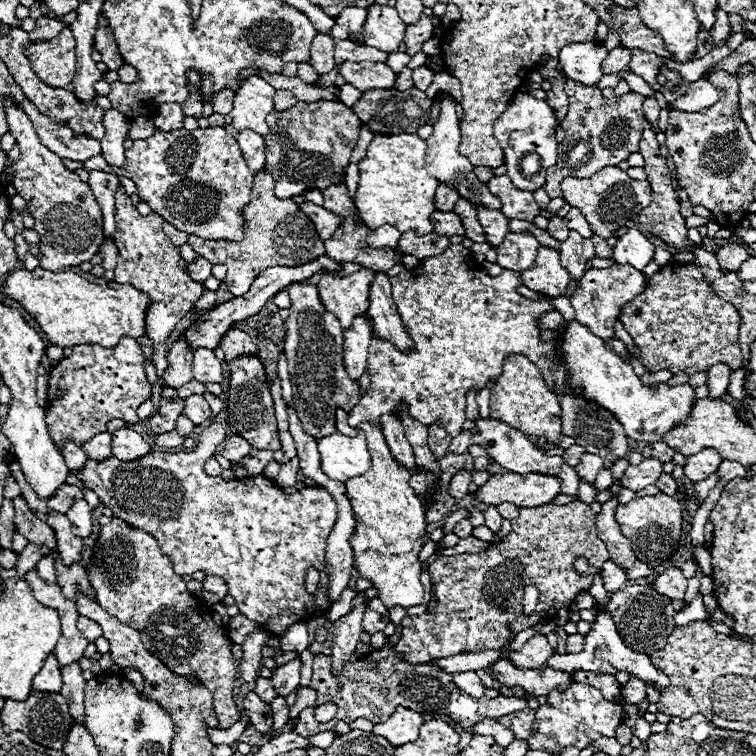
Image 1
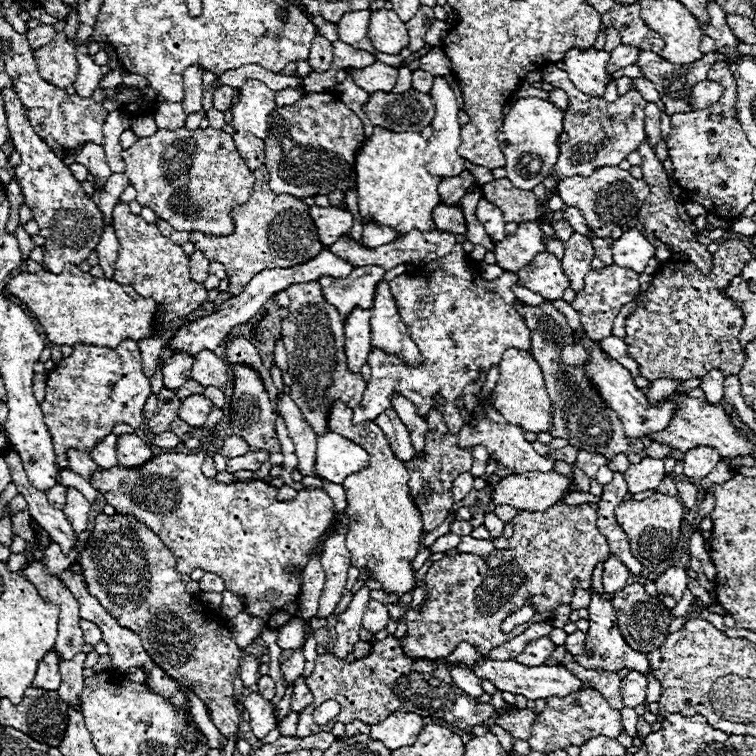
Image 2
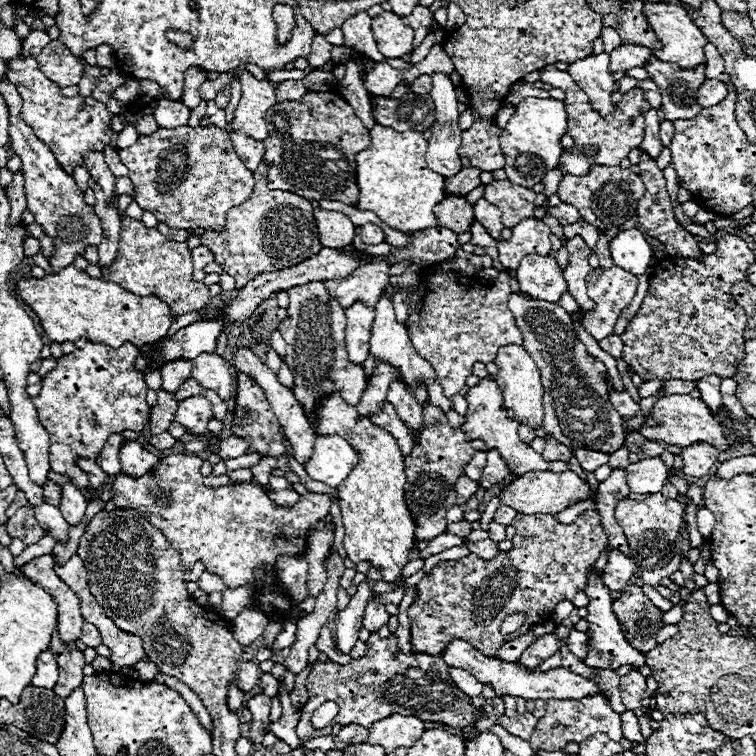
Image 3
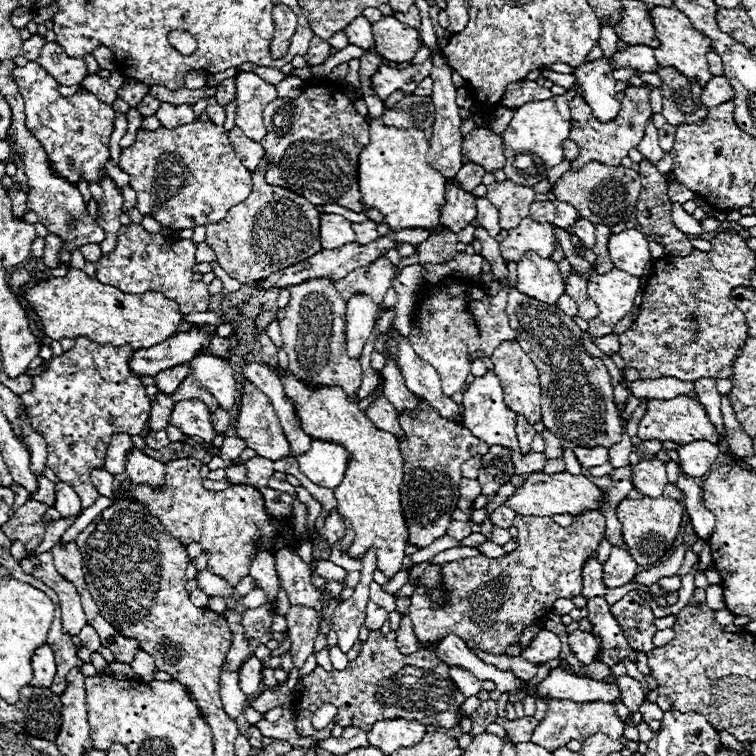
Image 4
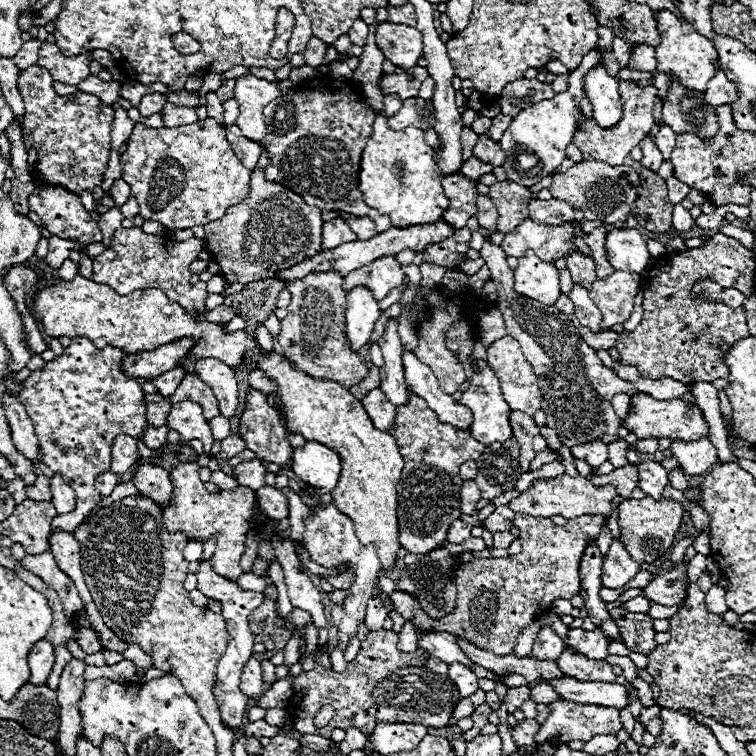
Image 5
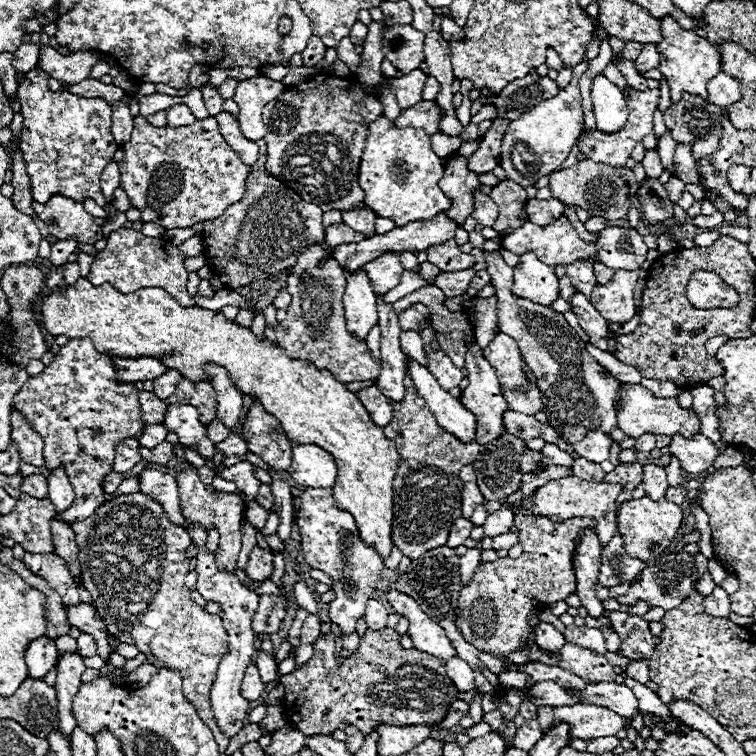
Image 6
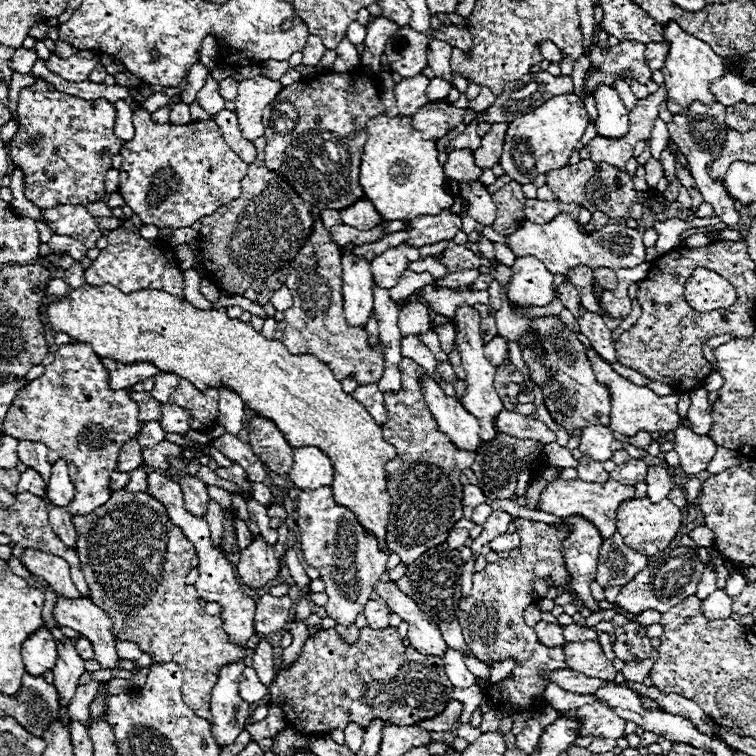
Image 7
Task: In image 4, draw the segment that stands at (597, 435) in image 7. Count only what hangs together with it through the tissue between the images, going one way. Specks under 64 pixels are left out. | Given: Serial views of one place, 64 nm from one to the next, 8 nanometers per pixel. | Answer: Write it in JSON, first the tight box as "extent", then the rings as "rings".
{"extent":[574,446,608,468],"rings":[[[602,446],[598,448],[592,448],[592,450],[584,450],[584,448],[576,448],[574,450],[578,462],[584,466],[584,468],[594,468],[594,466],[600,466],[604,462],[608,462],[608,450],[604,450]]]}

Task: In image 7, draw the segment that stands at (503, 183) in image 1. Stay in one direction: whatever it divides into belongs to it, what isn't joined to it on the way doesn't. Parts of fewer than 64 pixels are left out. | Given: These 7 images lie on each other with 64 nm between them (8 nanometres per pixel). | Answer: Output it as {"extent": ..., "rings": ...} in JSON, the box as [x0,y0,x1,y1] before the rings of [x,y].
{"extent":[492,180,526,236],"rings":[[[512,180],[504,184],[500,190],[492,194],[492,200],[498,206],[498,218],[492,224],[492,230],[496,230],[498,234],[510,236],[522,222],[526,222],[526,216],[524,216],[526,196],[518,182]]]}

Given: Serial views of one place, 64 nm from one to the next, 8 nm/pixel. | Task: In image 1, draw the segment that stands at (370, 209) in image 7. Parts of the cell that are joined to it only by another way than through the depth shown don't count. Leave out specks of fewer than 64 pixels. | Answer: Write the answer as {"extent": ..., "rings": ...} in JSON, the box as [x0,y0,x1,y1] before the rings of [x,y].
{"extent":[368,226,400,248],"rings":[[[382,226],[380,230],[370,230],[368,234],[368,246],[372,248],[398,248],[400,232],[394,226]]]}

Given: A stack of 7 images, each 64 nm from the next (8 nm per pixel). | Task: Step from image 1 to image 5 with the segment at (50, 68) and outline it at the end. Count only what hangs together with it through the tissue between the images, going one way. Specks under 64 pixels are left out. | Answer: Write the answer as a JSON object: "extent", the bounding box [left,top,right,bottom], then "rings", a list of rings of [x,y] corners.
{"extent":[38,42,90,86],"rings":[[[42,42],[40,48],[40,58],[38,64],[44,66],[56,82],[68,84],[68,86],[78,86],[86,76],[90,76],[90,52],[80,54],[80,56],[64,56],[56,44]]]}

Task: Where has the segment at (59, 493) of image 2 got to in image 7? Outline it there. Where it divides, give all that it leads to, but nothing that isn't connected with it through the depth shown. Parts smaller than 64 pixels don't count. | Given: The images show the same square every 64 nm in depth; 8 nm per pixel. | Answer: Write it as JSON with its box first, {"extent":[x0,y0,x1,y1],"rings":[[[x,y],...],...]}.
{"extent":[16,470,46,496],"rings":[[[26,470],[22,476],[20,476],[20,482],[18,482],[18,490],[16,490],[18,494],[20,492],[30,492],[30,494],[34,494],[34,496],[44,496],[46,494],[46,482],[44,482],[44,478],[36,472],[36,470]]]}

